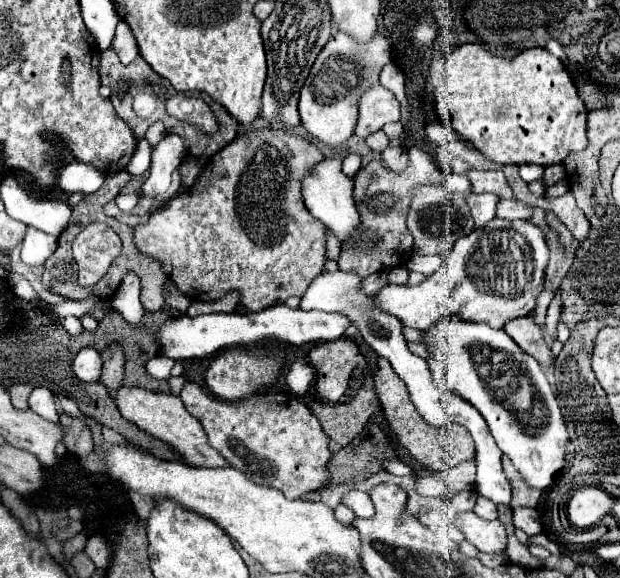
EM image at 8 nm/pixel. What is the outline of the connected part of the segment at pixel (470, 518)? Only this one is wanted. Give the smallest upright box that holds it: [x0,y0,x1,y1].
[455,511,507,553]

